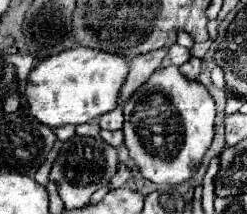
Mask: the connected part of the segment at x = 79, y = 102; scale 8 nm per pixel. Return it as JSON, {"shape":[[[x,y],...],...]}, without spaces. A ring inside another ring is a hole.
{"shape":[[[82,46],[44,58],[28,74],[26,98],[30,114],[48,128],[60,128],[66,124],[76,126],[98,118],[116,108],[118,94],[126,78],[126,66],[128,62],[122,60],[122,56]]]}

